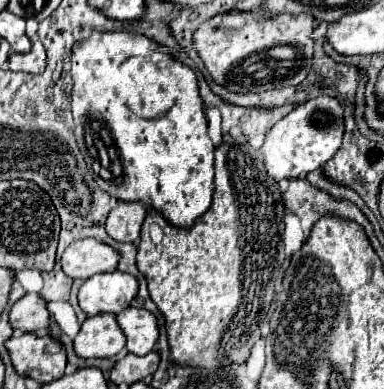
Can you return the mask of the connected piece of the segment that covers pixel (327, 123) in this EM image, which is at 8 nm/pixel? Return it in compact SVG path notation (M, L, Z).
M317 96L295 106L285 118L281 118L265 136L261 146L263 162L277 182L283 178L305 178L305 174L321 168L341 146L343 138L343 108L331 96Z

